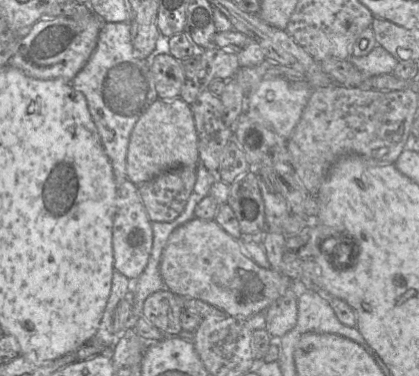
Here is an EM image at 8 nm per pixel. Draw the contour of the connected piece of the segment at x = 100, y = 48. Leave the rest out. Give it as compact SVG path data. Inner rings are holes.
M105 21L101 27L94 52L71 81L73 88L80 91L86 98L88 110L110 162L115 191L117 184L127 179L127 151L133 127L144 111L158 99L152 73L153 59L154 56L151 54L147 58L139 58L135 54L130 36L130 23Z

